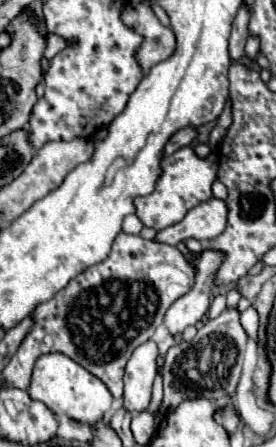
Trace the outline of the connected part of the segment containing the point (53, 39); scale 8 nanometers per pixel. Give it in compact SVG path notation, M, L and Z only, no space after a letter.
M46 35L46 49L44 49L46 59L52 59L52 55L56 55L62 49L64 49L64 39L58 39L56 35Z

